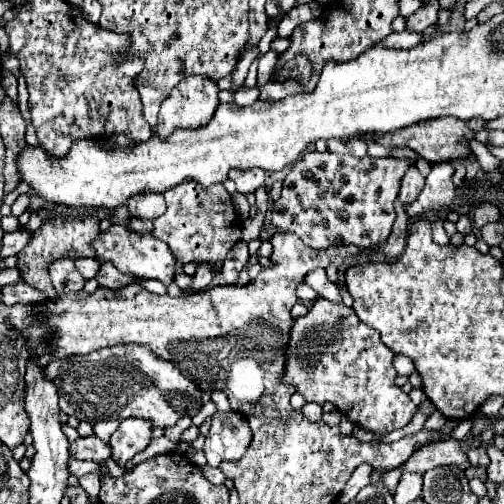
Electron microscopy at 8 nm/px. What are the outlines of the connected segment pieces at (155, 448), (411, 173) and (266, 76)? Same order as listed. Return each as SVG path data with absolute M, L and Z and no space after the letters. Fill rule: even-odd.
M165 436L153 438L146 449L138 454L127 463L126 469L133 469L138 464L155 457L156 455L173 452L176 449L177 443L172 442Z
M410 167L410 169L406 171L406 175L402 177L402 181L400 181L398 199L400 199L404 205L412 203L412 201L418 197L418 193L422 191L422 185L424 185L424 177L420 175L420 171L418 171L416 167Z
M269 50L260 58L258 64L258 87L265 85L271 79L273 67L277 63L277 60L278 54L273 50Z

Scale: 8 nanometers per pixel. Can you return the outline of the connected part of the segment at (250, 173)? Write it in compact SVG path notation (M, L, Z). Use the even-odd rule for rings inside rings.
M232 169L230 179L236 183L236 189L240 193L254 193L258 185L264 183L264 171L262 169Z

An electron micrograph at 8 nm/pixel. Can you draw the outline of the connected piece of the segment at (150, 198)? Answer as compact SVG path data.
M142 193L142 197L134 197L134 201L128 201L128 211L132 217L154 221L166 211L164 195L162 193Z

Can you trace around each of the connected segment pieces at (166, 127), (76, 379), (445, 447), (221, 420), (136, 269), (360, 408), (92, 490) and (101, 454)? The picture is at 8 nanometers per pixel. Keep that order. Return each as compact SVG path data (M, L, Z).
M196 75L176 85L158 113L156 135L166 139L174 129L198 129L212 119L218 107L218 87L214 81Z
M118 345L70 357L54 385L58 385L60 411L88 423L142 417L152 419L154 427L170 427L184 415L194 417L202 407L202 393L194 381L186 379L172 363L150 353L146 345Z
M438 441L434 445L426 445L422 449L416 449L412 457L404 463L404 471L420 471L426 473L428 469L440 467L440 465L458 465L462 471L470 467L470 461L466 453L462 451L460 441Z
M214 413L210 433L204 443L204 453L210 467L222 461L238 461L252 441L252 429L240 413Z
M112 225L108 231L102 231L94 241L92 241L92 249L96 251L94 259L98 261L110 261L120 273L128 273L140 279L156 279L164 285L174 283L174 265L176 259L170 253L168 245L158 241L156 237L152 237L150 233L146 235L138 235L134 231L130 231L128 227L122 225Z
M318 299L304 317L294 321L290 345L286 347L284 381L296 385L306 401L318 405L330 401L352 423L386 435L404 427L416 413L410 397L394 385L392 357L394 353L382 343L380 333L364 325L354 309Z
M88 473L80 479L80 485L88 491L88 495L92 497L92 501L98 499L98 491L100 491L100 477L98 473Z
M96 435L78 437L74 443L70 443L70 455L74 459L88 459L88 461L100 463L102 459L110 457L110 445L98 439Z

